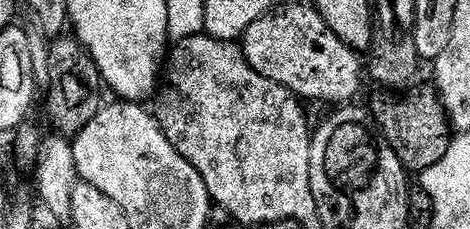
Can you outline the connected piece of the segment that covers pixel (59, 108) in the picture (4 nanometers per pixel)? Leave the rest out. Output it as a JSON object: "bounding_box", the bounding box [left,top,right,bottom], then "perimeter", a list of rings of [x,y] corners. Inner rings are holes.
{"bounding_box":[45,35,99,135],"perimeter":[[[61,35],[49,49],[49,94],[45,97],[45,113],[54,125],[53,129],[61,135],[75,135],[87,123],[91,123],[99,108],[99,101],[93,98],[93,92],[99,86],[97,68],[89,60],[80,41],[72,36]]]}

